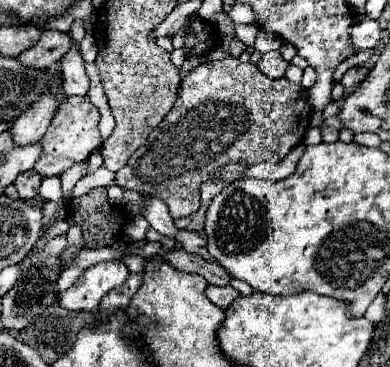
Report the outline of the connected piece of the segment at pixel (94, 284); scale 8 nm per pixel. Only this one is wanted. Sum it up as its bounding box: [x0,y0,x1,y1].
[59,261,129,311]

